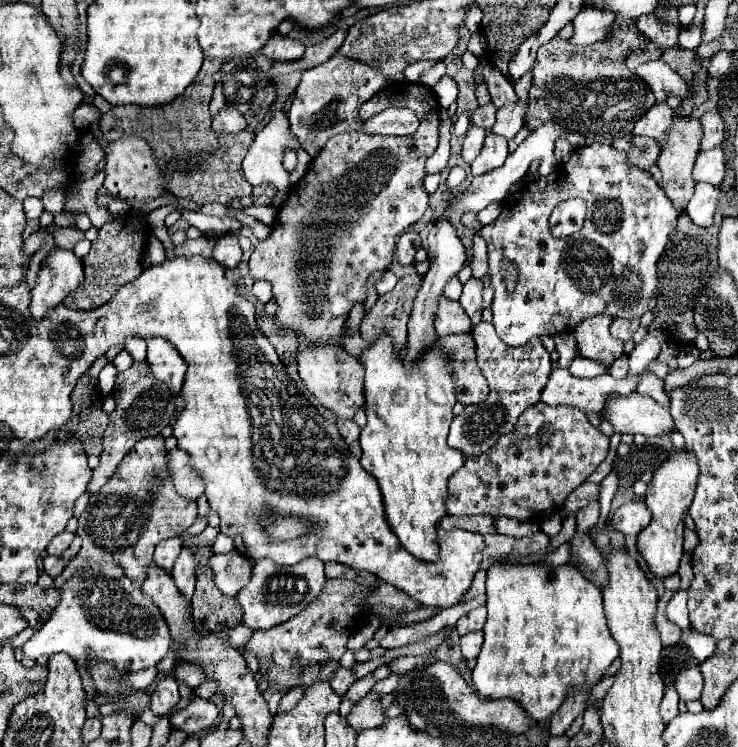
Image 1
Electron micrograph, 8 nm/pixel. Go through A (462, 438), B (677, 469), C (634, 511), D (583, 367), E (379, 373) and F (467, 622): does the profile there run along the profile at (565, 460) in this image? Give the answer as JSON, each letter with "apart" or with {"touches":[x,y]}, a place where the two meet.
{"A":{"touches":[504,434]},"B":"apart","C":"apart","D":"apart","E":{"touches":[447,482]},"F":"apart"}

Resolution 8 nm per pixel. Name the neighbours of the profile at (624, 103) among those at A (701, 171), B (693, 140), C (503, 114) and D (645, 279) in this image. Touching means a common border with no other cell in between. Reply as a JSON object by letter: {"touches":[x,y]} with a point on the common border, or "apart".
{"A":"apart","B":"apart","C":{"touches":[526,112]},"D":{"touches":[602,143]}}

